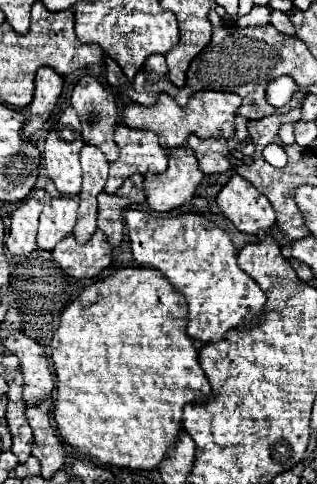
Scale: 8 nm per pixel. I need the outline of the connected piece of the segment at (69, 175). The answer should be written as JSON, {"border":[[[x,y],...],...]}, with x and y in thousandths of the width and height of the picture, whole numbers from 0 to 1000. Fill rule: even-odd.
{"border":[[[155,273],[142,289],[136,339],[148,364],[167,372],[186,401],[249,401],[256,393],[256,339],[249,314],[262,306],[256,289],[192,289],[174,273]]]}

